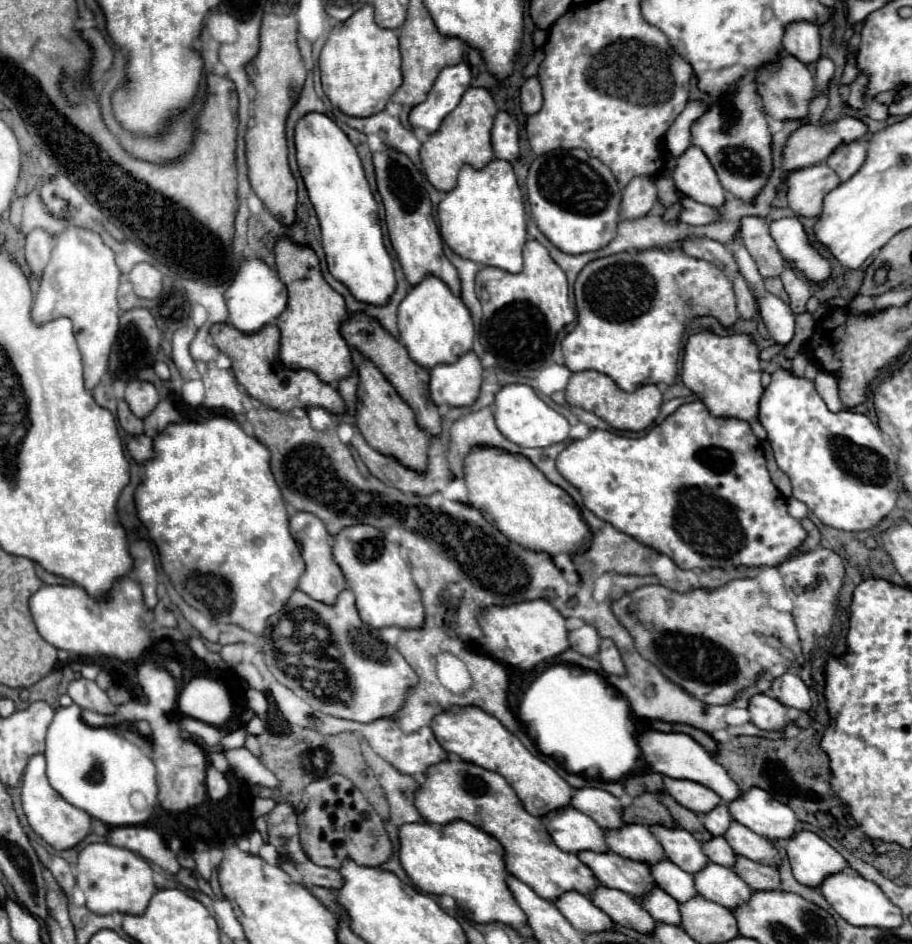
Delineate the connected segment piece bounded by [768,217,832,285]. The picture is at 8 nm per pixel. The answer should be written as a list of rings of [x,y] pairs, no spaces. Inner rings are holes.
[[[782,217],[768,223],[770,235],[776,241],[782,257],[802,271],[812,283],[824,285],[832,277],[832,263],[810,243],[798,217]]]

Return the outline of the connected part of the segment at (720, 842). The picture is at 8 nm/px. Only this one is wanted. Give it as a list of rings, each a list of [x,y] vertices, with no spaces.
[[[714,837],[714,839],[706,841],[704,853],[708,855],[708,859],[712,863],[718,863],[718,865],[724,865],[724,867],[730,867],[730,869],[736,865],[736,853],[724,837]]]

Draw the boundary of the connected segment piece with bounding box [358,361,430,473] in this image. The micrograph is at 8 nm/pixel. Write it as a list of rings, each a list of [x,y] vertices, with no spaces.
[[[364,361],[358,369],[358,429],[372,449],[378,453],[394,457],[402,467],[412,471],[426,471],[428,463],[428,445],[430,437],[416,425],[414,411],[400,399],[390,381],[370,363]]]

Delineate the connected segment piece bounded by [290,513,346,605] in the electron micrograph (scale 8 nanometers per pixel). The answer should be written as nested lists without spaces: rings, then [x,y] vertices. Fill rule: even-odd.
[[[296,513],[290,519],[290,533],[296,539],[296,543],[300,545],[302,557],[306,561],[306,571],[298,583],[298,589],[304,591],[308,597],[326,603],[326,605],[334,605],[338,595],[346,589],[346,579],[336,563],[336,577],[334,577],[334,557],[332,557],[332,537],[326,531],[326,525],[314,517],[312,513]]]

